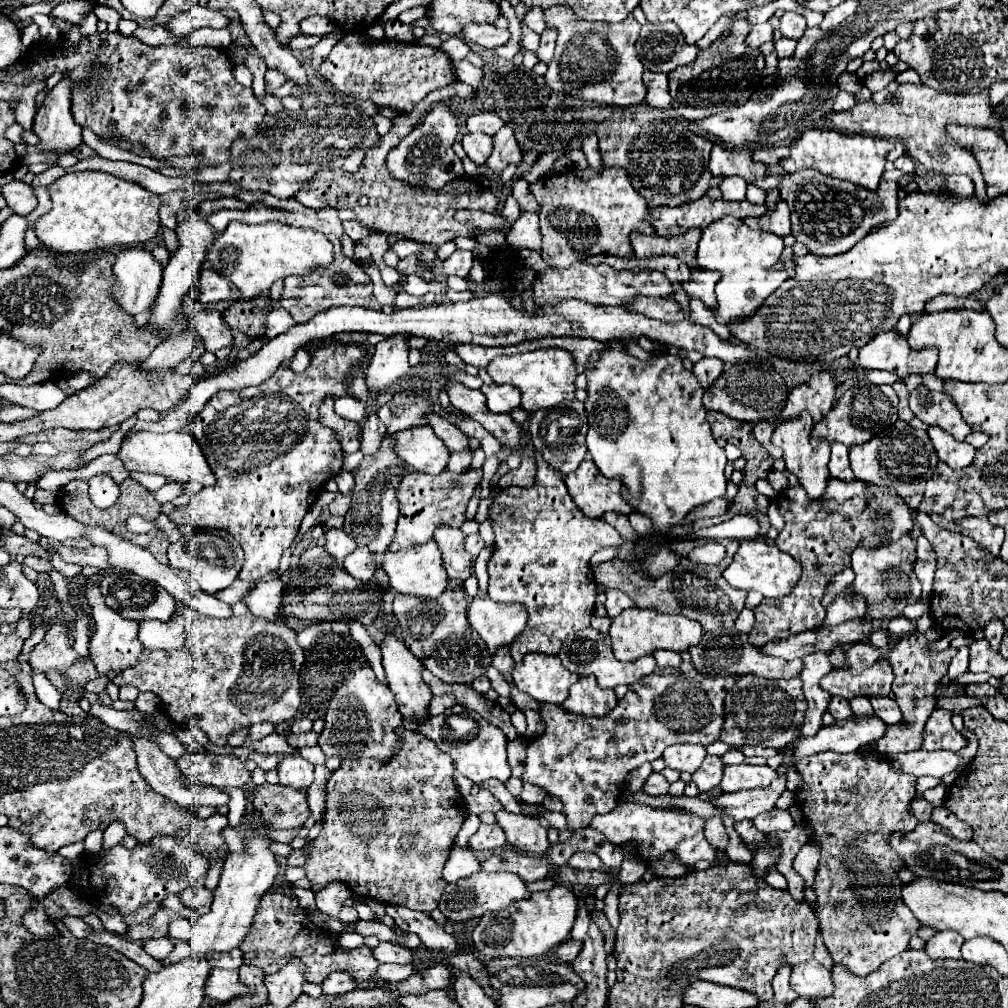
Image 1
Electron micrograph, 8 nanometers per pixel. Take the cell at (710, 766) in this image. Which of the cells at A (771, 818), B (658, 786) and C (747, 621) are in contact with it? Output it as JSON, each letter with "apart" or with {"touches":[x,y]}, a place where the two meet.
{"A":"apart","B":"apart","C":"apart"}

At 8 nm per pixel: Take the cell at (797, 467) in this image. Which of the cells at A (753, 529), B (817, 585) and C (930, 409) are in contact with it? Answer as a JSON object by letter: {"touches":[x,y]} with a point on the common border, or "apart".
{"A":"apart","B":{"touches":[812,497]},"C":"apart"}

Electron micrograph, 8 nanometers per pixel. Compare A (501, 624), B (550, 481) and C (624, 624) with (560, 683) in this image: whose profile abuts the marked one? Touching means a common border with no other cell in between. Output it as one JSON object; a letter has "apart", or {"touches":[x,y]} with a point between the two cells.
{"A":"apart","B":{"touches":[533,652]},"C":"apart"}

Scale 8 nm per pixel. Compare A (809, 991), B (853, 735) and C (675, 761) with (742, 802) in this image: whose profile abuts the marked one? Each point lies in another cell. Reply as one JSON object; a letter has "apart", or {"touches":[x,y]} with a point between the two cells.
{"A":"apart","B":{"touches":[792,752]},"C":"apart"}

